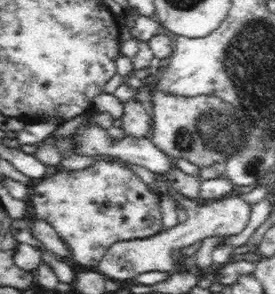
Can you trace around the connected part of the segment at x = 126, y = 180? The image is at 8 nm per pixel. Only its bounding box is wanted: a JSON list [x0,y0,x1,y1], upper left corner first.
[30,161,166,268]

